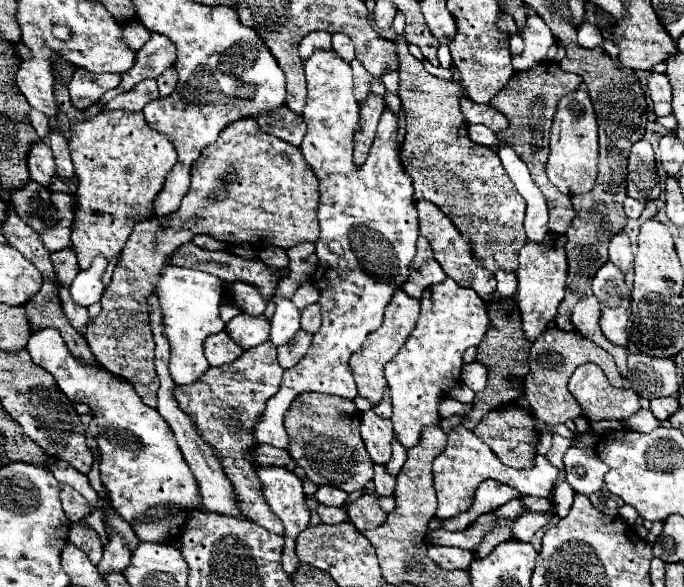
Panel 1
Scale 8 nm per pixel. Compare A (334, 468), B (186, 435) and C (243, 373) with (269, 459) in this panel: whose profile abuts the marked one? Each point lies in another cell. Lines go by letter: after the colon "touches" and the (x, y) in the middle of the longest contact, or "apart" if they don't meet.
A: touches (290, 456)
B: apart
C: touches (254, 458)

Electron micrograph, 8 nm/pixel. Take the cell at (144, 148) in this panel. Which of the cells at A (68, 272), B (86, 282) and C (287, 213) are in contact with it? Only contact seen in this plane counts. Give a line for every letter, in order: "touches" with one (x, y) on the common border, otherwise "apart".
A: touches (76, 257)
B: touches (92, 261)
C: touches (132, 229)

